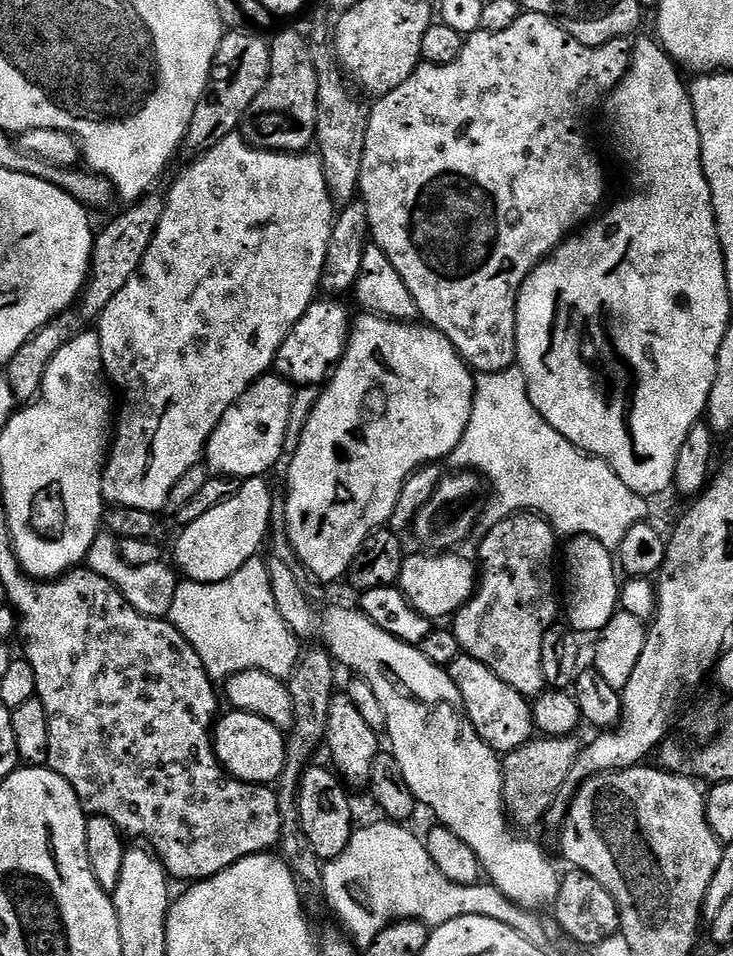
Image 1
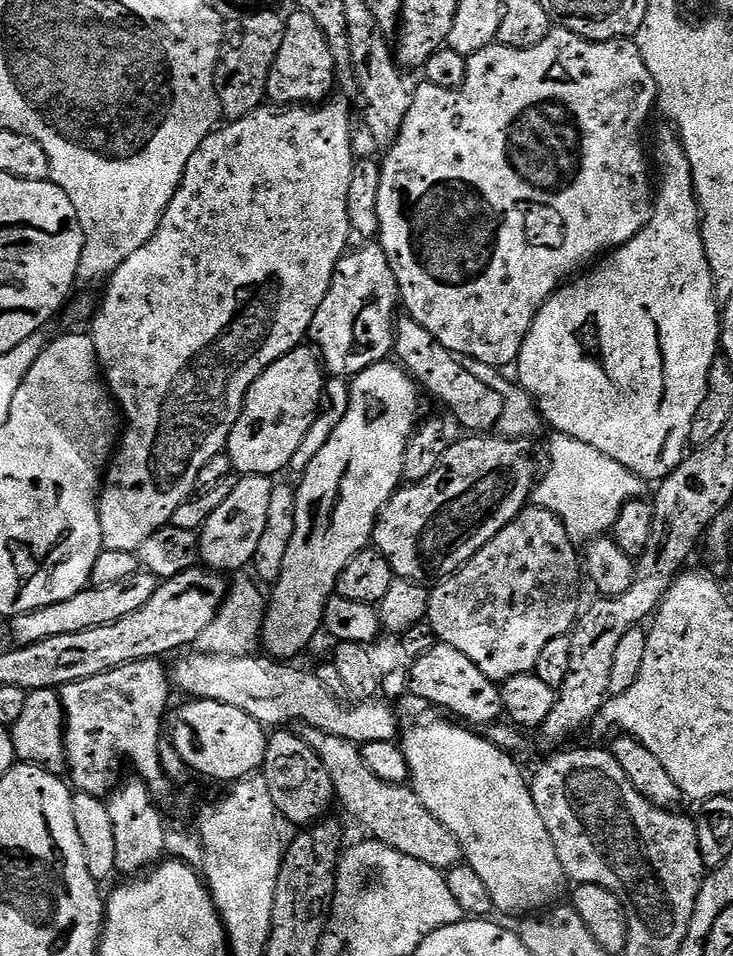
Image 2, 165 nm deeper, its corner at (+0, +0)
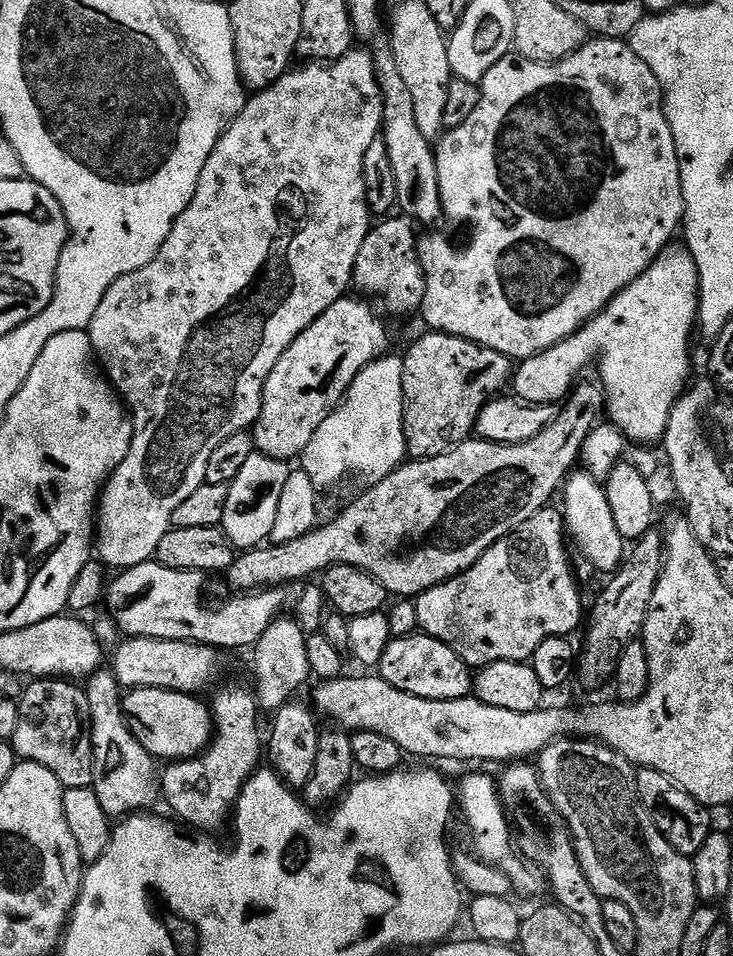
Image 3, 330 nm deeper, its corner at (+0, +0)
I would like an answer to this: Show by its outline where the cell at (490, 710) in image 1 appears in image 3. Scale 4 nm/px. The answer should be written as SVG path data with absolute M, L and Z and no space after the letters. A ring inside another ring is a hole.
M423 634L398 636L389 640L378 665L378 674L390 682L390 686L406 694L414 694L414 698L457 700L472 696L474 692L474 672L468 663L454 654L450 646Z

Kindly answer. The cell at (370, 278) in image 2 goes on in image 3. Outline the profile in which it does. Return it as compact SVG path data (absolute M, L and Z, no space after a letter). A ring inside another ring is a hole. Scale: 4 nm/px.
M392 214L373 223L366 234L366 242L362 242L362 250L358 250L358 258L354 262L352 284L360 291L357 293L373 301L381 300L396 316L408 316L411 312L419 313L424 306L426 282L420 265L420 256L416 252L417 243L417 225L403 215Z

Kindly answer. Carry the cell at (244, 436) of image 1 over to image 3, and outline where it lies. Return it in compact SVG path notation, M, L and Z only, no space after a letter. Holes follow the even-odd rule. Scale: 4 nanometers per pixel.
M342 298L330 306L315 320L310 327L298 338L294 338L292 345L278 358L278 366L270 374L264 387L264 401L260 407L260 417L254 425L254 439L256 452L261 456L269 456L275 460L292 462L292 459L303 457L306 446L310 446L310 438L326 422L326 418L344 399L348 388L358 378L358 374L366 367L379 360L381 356L389 355L388 328L384 320L371 308L373 305L367 299L348 300Z

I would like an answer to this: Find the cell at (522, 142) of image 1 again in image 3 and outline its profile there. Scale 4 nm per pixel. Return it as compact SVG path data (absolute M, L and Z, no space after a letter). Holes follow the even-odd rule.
M624 38L589 39L574 54L552 64L540 64L525 60L519 54L509 54L486 70L479 86L480 101L474 114L457 128L447 129L434 148L443 219L446 224L448 220L452 233L447 236L444 232L436 232L440 230L432 230L429 236L421 235L416 245L426 282L422 317L431 331L461 336L484 348L498 350L498 354L513 362L523 362L584 327L622 289L638 279L663 248L673 243L675 236L672 235L675 232L677 235L684 218L678 150L664 113L664 91L660 89L658 78L654 78L654 70L634 54L631 43Z

